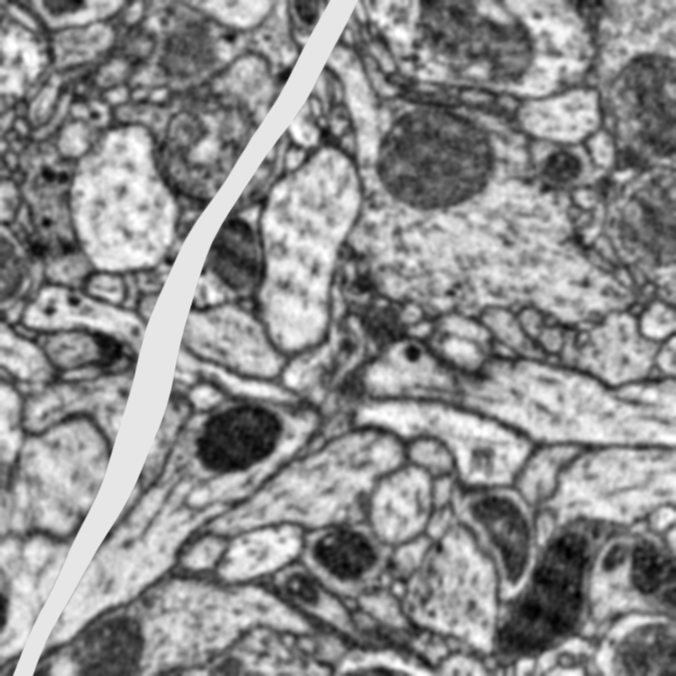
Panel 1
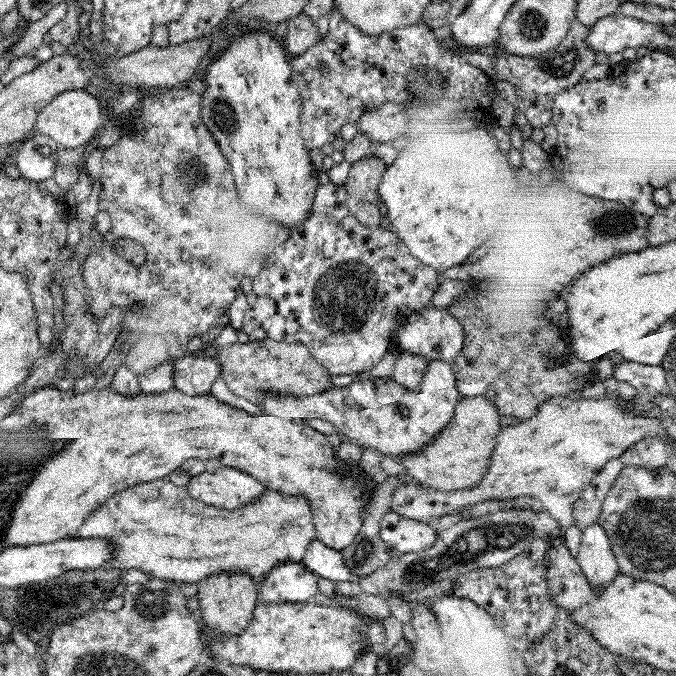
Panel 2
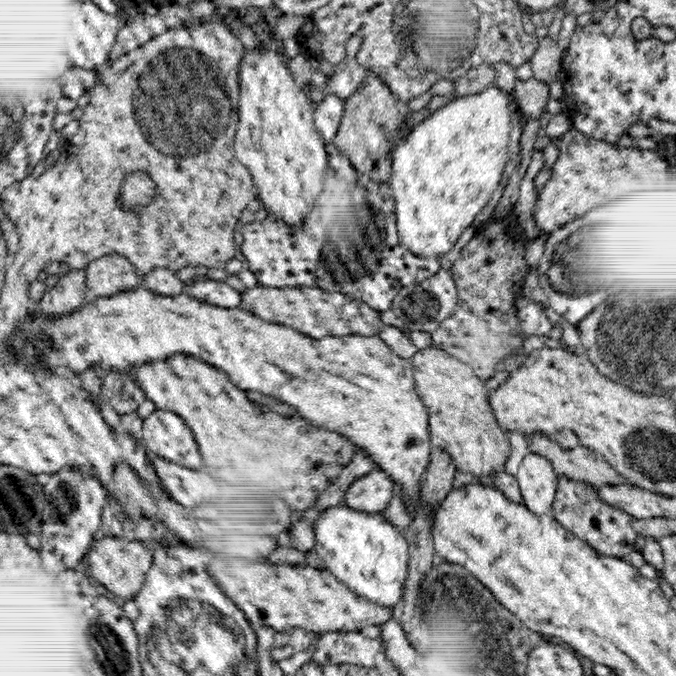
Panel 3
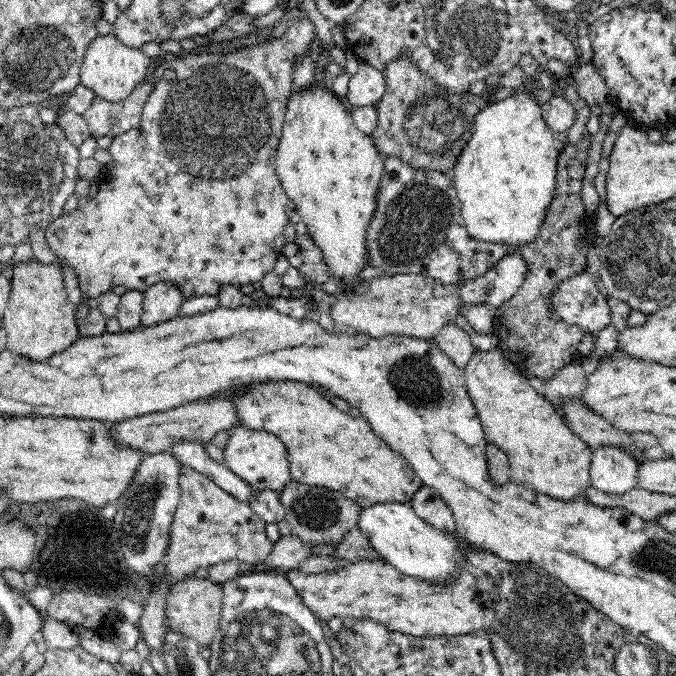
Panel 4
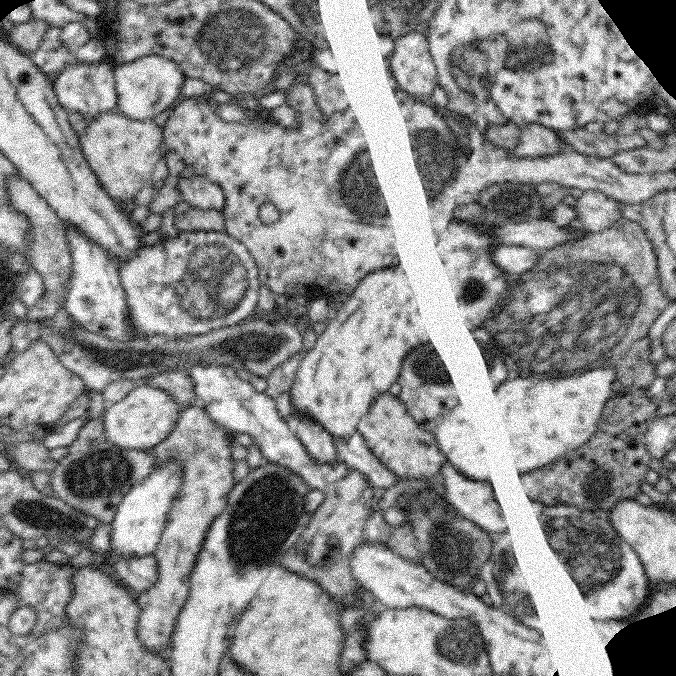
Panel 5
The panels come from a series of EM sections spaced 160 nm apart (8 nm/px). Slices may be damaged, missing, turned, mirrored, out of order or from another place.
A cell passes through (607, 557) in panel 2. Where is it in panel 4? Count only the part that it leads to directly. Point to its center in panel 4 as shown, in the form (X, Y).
(615, 471)

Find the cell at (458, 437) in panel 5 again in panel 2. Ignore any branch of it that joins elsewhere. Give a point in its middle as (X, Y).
(445, 190)

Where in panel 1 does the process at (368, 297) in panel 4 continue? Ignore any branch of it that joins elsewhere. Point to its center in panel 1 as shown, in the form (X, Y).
(240, 343)

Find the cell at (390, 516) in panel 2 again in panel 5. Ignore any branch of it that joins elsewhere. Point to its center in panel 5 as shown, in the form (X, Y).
(142, 575)

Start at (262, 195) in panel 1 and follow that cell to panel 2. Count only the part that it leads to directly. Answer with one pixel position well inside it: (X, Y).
(363, 179)

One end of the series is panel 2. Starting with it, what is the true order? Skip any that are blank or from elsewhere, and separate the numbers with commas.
2, 3, 4, 1, 5

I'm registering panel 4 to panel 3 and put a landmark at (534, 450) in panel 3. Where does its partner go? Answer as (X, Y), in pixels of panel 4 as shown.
(605, 454)

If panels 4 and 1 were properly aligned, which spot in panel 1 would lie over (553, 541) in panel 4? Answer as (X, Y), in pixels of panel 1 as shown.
(86, 595)

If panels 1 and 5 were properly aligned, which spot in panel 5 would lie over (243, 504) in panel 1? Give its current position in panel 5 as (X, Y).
(191, 535)

